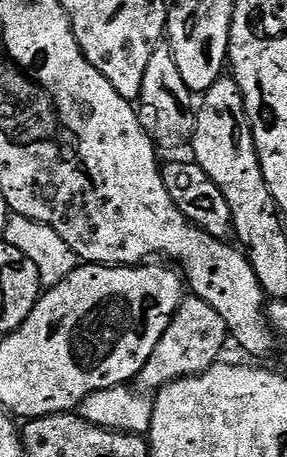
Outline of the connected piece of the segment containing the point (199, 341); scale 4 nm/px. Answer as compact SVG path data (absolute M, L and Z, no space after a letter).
M189 294L180 300L180 308L174 313L170 325L166 325L166 333L162 333L158 345L154 345L154 353L150 353L148 364L140 370L139 386L145 392L155 393L185 375L201 375L214 362L212 346L227 335L228 326L224 324L222 317L218 317L218 313L214 313L211 305L197 295Z

